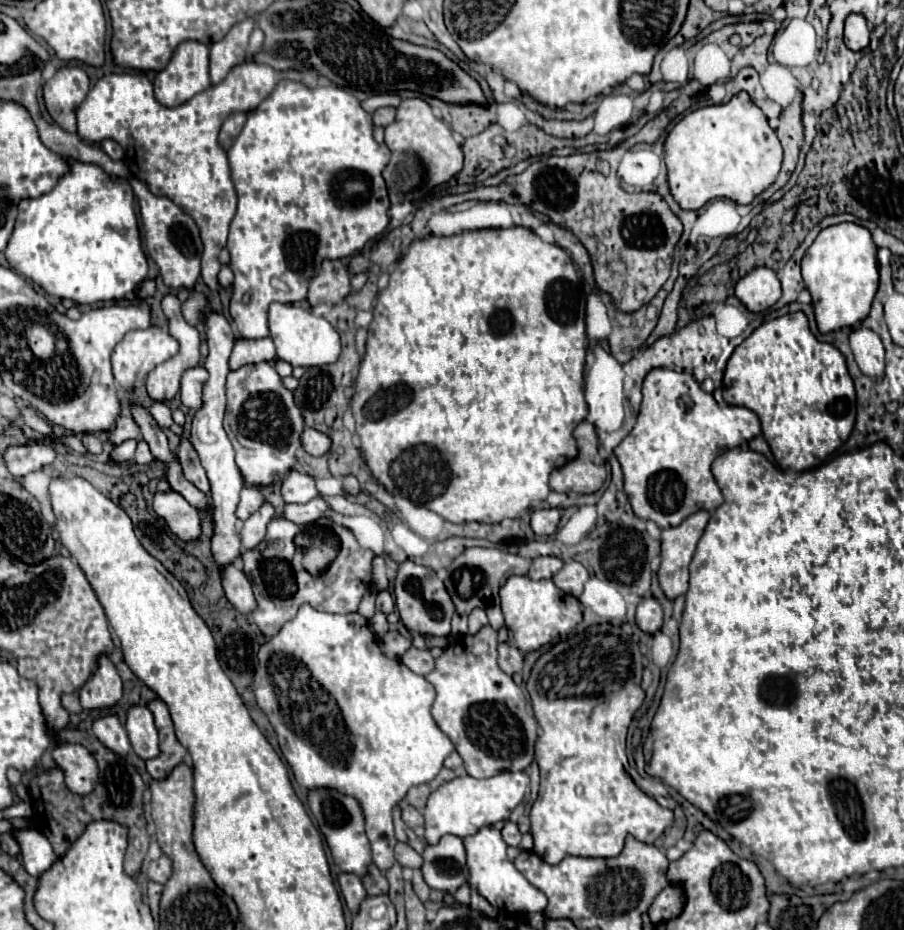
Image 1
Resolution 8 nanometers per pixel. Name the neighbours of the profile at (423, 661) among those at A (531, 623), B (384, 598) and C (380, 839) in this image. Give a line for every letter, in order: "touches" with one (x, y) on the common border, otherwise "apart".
A: apart
B: apart
C: touches (411, 669)

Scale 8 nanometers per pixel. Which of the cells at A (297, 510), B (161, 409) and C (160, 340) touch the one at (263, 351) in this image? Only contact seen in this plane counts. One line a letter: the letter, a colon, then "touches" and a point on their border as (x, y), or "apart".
A: apart
B: apart
C: apart

